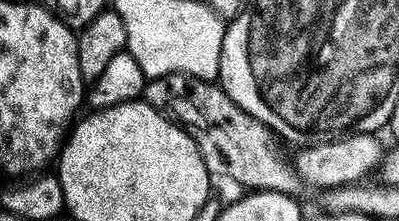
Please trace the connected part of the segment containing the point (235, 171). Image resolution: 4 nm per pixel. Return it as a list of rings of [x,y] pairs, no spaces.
[[[170,74],[148,81],[142,97],[173,124],[180,125],[198,146],[213,177],[233,180],[236,184],[257,192],[281,192],[295,197],[302,181],[295,167],[276,149],[277,137],[262,122],[250,118],[226,95],[219,83],[202,81],[196,77]]]

